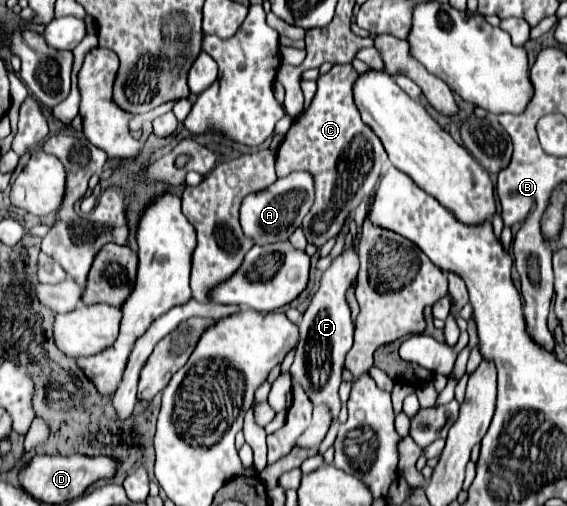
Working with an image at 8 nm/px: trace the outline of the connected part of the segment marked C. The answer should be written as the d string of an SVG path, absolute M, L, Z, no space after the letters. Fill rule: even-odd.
M350 64L332 66L330 72L320 76L310 106L290 126L276 152L278 178L296 170L306 170L314 178L316 198L300 228L304 230L308 244L314 244L316 248L334 238L346 216L374 192L382 166L388 160L378 136L362 122L354 104L352 84L356 78L358 72Z

